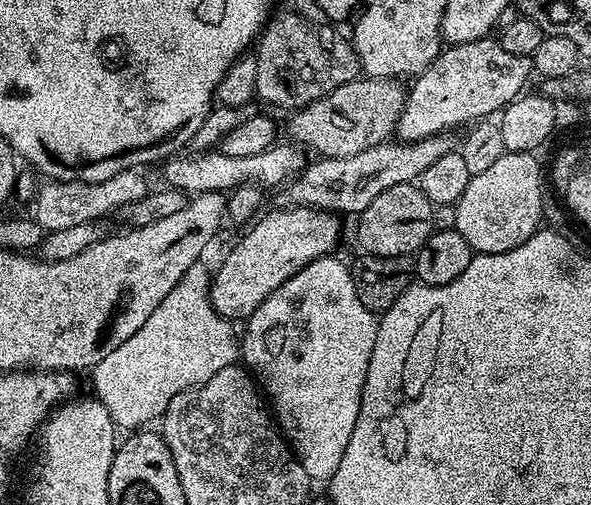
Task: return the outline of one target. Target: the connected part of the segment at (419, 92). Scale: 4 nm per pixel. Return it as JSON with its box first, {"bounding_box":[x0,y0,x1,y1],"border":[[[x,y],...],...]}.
{"bounding_box":[396,38,532,141],"border":[[[487,38],[443,47],[438,57],[419,76],[413,77],[406,93],[406,105],[400,114],[396,129],[397,135],[403,141],[422,140],[425,136],[437,136],[445,133],[450,130],[446,128],[454,128],[457,124],[466,126],[471,122],[493,117],[495,114],[501,113],[506,105],[523,95],[525,88],[522,87],[529,82],[530,76],[532,77],[531,57],[508,54],[508,50],[504,50],[504,46],[497,39]]]}

